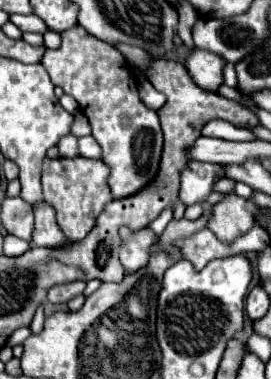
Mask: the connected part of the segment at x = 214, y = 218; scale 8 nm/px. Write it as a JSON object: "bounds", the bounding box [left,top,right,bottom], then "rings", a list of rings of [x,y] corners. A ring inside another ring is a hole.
{"bounds":[208,191,254,241],"rings":[[[234,191],[224,195],[214,207],[208,219],[208,229],[222,237],[222,241],[232,241],[234,237],[246,233],[254,225],[254,215],[248,209],[248,201],[238,197]]]}

